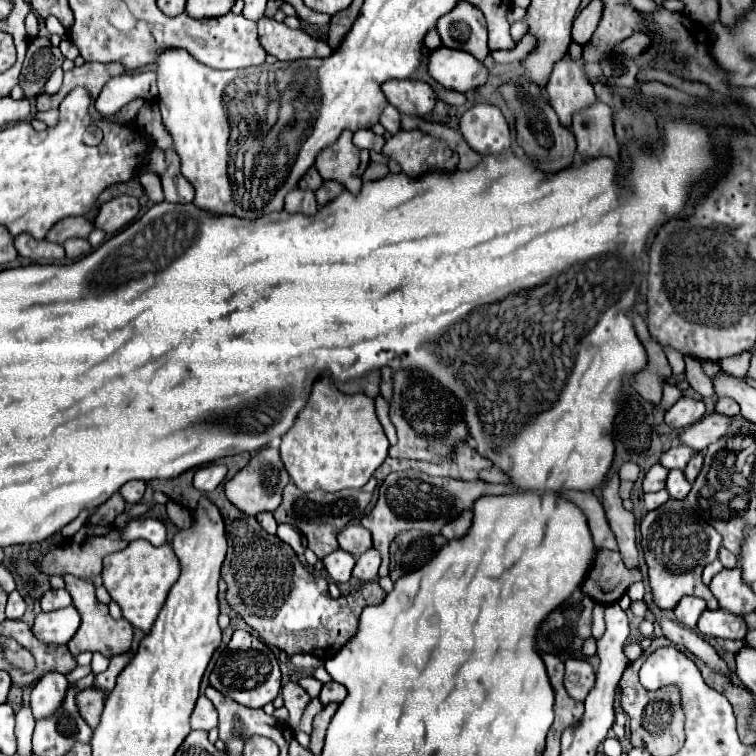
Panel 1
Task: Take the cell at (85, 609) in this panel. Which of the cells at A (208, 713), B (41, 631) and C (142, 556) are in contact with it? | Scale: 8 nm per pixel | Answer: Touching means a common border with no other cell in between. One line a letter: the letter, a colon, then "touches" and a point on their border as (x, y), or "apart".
A: apart
B: touches (79, 623)
C: touches (98, 598)

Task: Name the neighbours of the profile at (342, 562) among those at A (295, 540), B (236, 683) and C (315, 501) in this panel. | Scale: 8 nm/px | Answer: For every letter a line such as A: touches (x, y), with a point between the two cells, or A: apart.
A: apart
B: apart
C: touches (330, 553)

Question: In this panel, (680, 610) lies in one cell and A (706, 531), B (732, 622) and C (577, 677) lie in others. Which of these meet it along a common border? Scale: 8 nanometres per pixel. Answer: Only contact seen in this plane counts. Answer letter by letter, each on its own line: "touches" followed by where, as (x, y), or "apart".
A: touches (690, 595)
B: touches (699, 617)
C: apart

